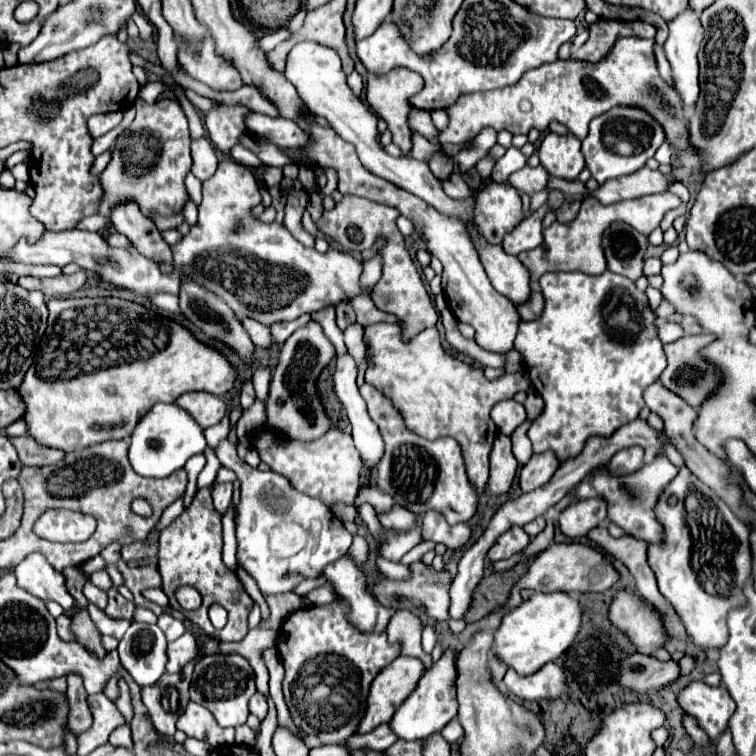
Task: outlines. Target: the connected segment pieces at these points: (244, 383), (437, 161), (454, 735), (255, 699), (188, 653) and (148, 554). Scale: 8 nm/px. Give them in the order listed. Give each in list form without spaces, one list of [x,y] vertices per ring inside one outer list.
[[[247,378],[247,380],[241,380],[241,406],[243,408],[249,408],[255,400],[255,390],[253,390],[253,382]]]
[[[435,154],[427,161],[427,164],[433,175],[439,180],[444,180],[453,172],[453,161],[446,155]]]
[[[453,718],[453,720],[441,730],[441,736],[443,736],[447,742],[457,742],[459,738],[463,737],[463,728],[461,728],[461,724],[457,722],[457,718]]]
[[[255,692],[253,696],[251,696],[251,700],[249,700],[249,710],[259,718],[259,720],[263,720],[265,716],[267,716],[267,696],[265,694],[261,694],[261,692]]]
[[[185,632],[179,640],[175,642],[169,642],[167,646],[167,674],[175,674],[179,672],[193,656],[197,654],[197,644],[195,644],[195,638]]]
[[[147,540],[135,542],[135,544],[131,544],[131,546],[123,546],[123,548],[121,548],[121,556],[123,556],[125,562],[129,562],[129,560],[155,558],[155,556],[157,556],[157,544],[147,544]]]

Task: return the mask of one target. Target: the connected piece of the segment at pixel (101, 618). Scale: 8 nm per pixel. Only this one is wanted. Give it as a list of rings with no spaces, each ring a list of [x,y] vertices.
[[[89,604],[89,612],[91,612],[91,618],[97,624],[97,628],[103,634],[109,634],[109,636],[115,636],[115,638],[123,638],[123,634],[131,626],[129,620],[111,620],[111,616],[107,616],[105,610],[101,610],[95,604]]]

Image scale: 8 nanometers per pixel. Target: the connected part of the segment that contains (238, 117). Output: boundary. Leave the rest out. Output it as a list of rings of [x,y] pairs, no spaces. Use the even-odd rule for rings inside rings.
[[[213,104],[209,112],[205,112],[205,126],[209,132],[209,140],[215,148],[229,156],[231,148],[241,142],[241,136],[247,136],[249,130],[245,126],[245,118],[251,114],[247,106],[229,106],[229,104]]]

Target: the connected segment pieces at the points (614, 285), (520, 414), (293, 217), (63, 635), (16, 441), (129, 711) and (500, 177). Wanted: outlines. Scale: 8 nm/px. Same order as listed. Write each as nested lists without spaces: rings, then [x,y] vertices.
[[[605,270],[603,274],[599,276],[587,276],[583,272],[547,272],[541,276],[539,280],[541,284],[541,292],[543,292],[543,298],[545,298],[545,306],[543,306],[543,312],[539,316],[539,320],[531,320],[531,322],[519,322],[519,332],[517,332],[517,338],[515,338],[515,350],[521,352],[525,364],[527,364],[527,370],[529,370],[529,378],[533,382],[533,388],[535,392],[543,398],[545,402],[545,408],[543,412],[537,416],[537,420],[531,424],[527,436],[533,444],[533,452],[535,454],[541,454],[541,452],[547,452],[551,450],[559,462],[565,462],[569,458],[575,458],[589,436],[603,436],[603,438],[609,438],[617,428],[621,428],[623,424],[629,424],[631,420],[635,420],[639,416],[640,411],[645,406],[645,400],[643,400],[643,390],[653,384],[661,372],[665,370],[665,352],[663,352],[663,346],[661,346],[661,340],[657,336],[657,326],[655,326],[655,320],[657,320],[657,314],[649,308],[649,302],[647,302],[647,296],[645,292],[637,290],[637,286],[633,284],[633,280],[627,280],[625,276],[619,276],[619,274],[613,274],[609,270]]]
[[[503,400],[493,406],[491,418],[497,424],[501,434],[511,436],[511,432],[527,418],[527,412],[525,412],[523,404],[515,402],[515,400]]]
[[[305,190],[289,194],[284,209],[284,225],[301,244],[305,244],[307,248],[313,248],[315,246],[315,236],[307,234],[301,224],[307,203],[308,194]]]
[[[64,614],[61,615],[59,618],[56,619],[57,625],[57,632],[59,637],[67,642],[75,642],[76,637],[71,630],[71,619],[65,616]]]
[[[31,436],[11,438],[11,442],[17,448],[17,454],[25,466],[47,466],[63,460],[65,456],[63,450],[51,450],[51,448],[39,446]]]
[[[119,678],[118,686],[120,689],[119,697],[114,701],[120,712],[123,712],[126,723],[131,722],[131,716],[133,716],[133,706],[131,706],[131,694],[129,694],[129,686],[123,678]]]
[[[514,146],[507,149],[507,152],[499,160],[491,173],[491,178],[497,183],[506,182],[509,176],[523,168],[527,163],[527,158]]]

